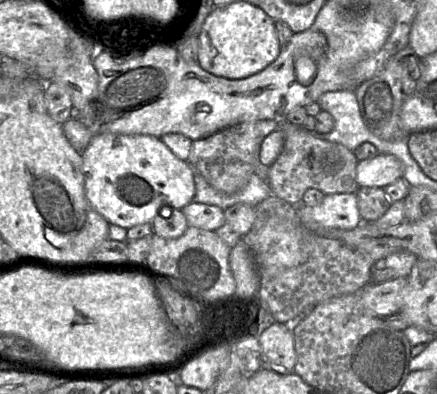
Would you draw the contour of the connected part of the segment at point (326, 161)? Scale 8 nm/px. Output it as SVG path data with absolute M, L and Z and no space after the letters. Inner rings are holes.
M283 122L282 129L285 134L284 146L277 159L269 166L268 184L272 195L275 195L291 204L299 205L302 203L303 196L308 189L318 189L325 195L338 193L357 193L359 185L357 183L357 159L354 151L342 144L321 139L303 126L293 125Z

